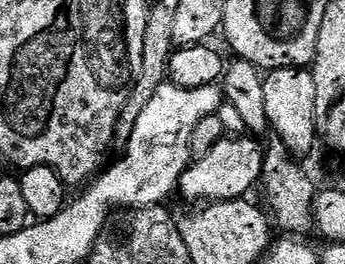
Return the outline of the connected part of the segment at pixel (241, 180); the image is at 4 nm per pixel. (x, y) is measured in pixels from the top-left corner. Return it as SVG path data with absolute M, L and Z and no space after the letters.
M227 137L220 140L205 157L193 160L180 177L177 194L183 195L194 205L227 203L230 199L249 196L253 187L259 186L262 178L262 156L264 147L254 137Z

